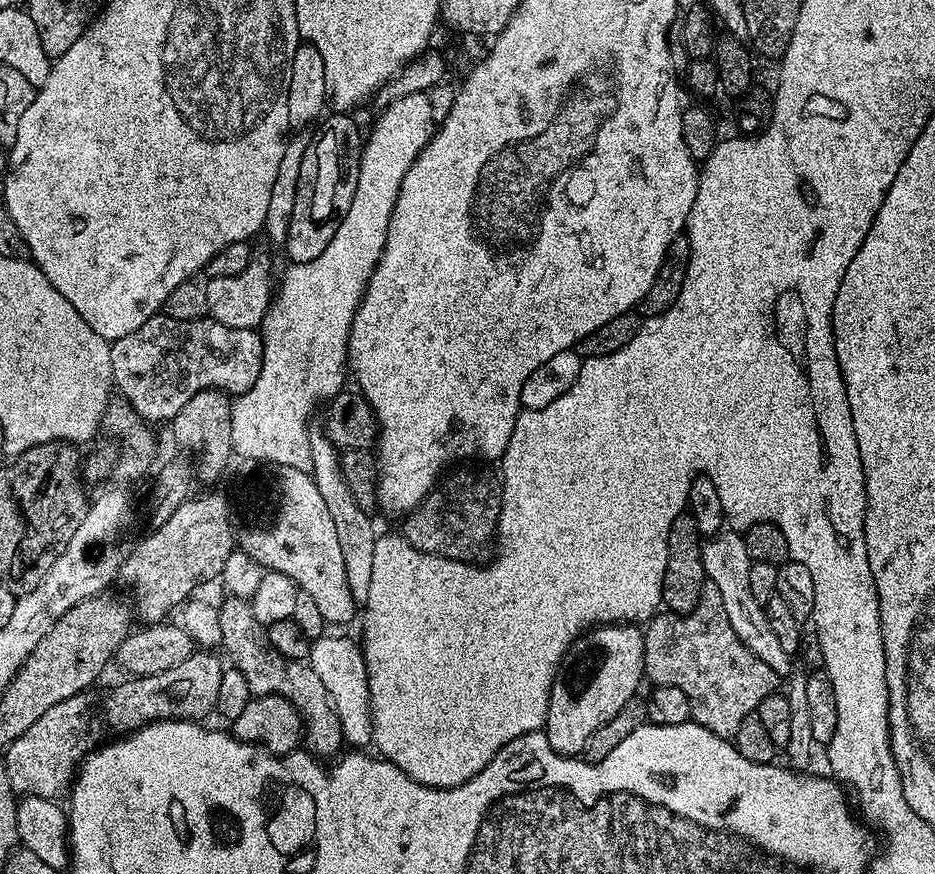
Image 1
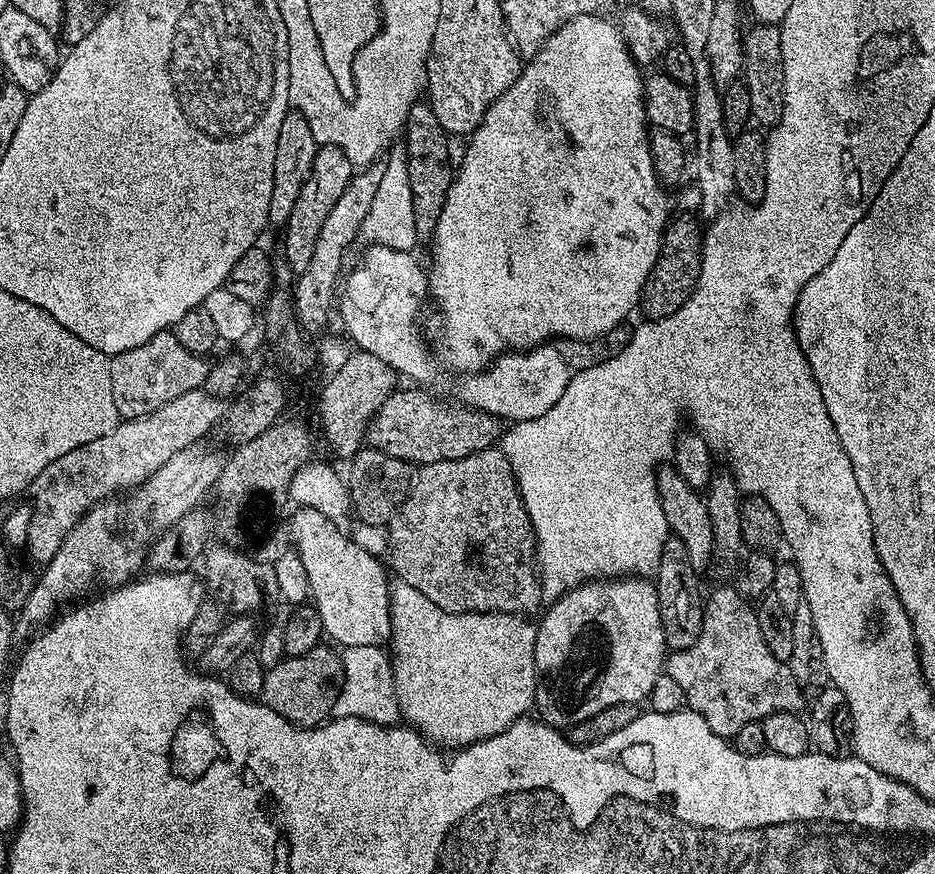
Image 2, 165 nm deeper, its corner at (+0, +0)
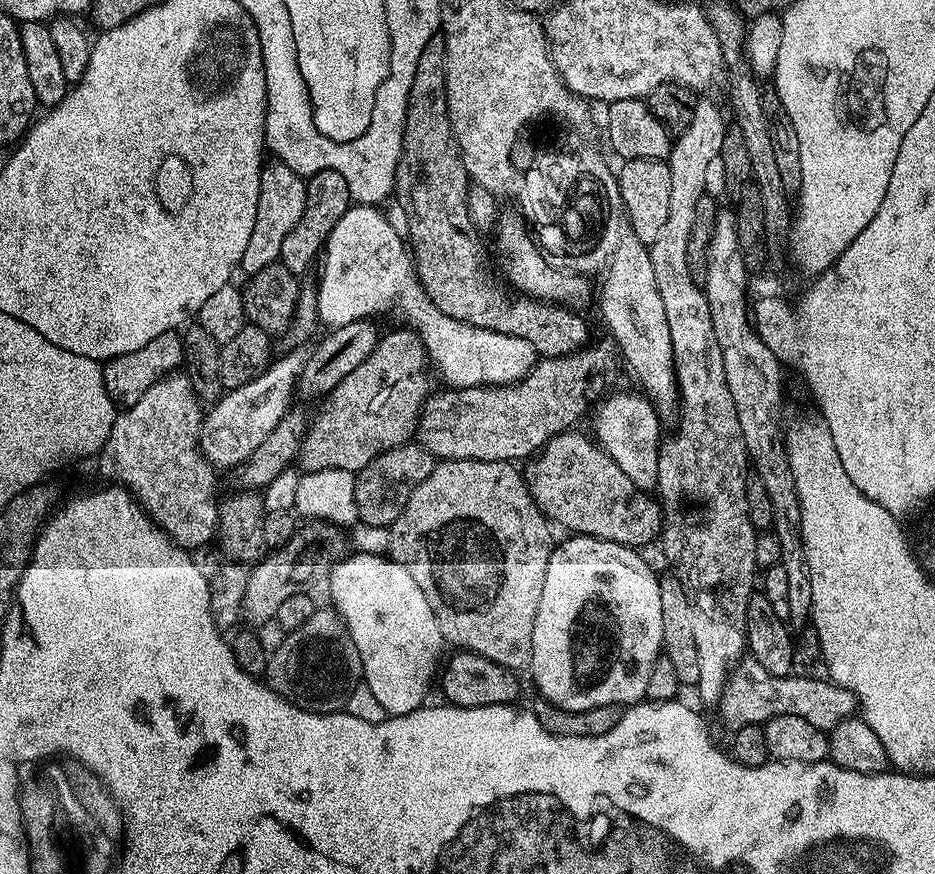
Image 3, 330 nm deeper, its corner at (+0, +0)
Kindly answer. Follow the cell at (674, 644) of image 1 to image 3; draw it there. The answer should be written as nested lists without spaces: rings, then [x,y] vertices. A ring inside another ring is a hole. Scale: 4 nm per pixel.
[[[744,658],[728,676],[724,692],[720,696],[718,711],[732,730],[751,724],[763,726],[770,718],[794,714],[805,722],[818,726],[818,730],[829,733],[834,726],[857,715],[858,705],[854,693],[846,690],[841,684],[832,683],[831,679],[815,680],[795,675],[775,676],[762,670],[757,660]]]

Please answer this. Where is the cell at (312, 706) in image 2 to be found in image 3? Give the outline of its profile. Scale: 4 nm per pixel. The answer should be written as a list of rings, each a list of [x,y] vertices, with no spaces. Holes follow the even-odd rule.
[[[320,606],[307,622],[298,626],[298,630],[287,633],[280,649],[269,655],[266,683],[283,700],[297,704],[308,712],[338,712],[346,708],[355,688],[362,684],[363,674],[364,667],[360,661],[358,646],[354,646],[346,622],[335,608]]]

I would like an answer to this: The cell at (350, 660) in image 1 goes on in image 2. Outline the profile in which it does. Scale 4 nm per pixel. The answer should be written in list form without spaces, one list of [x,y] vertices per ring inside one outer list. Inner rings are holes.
[[[381,645],[354,646],[343,649],[341,660],[344,672],[343,688],[335,700],[332,716],[337,719],[354,717],[384,727],[395,725],[401,715],[396,702],[398,693],[394,686],[389,653]]]

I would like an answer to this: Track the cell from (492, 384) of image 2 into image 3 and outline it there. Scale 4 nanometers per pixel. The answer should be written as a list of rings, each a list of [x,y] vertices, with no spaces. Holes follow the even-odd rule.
[[[356,204],[348,208],[346,214],[342,214],[342,218],[338,218],[338,226],[334,226],[324,244],[323,264],[320,284],[315,285],[321,325],[328,324],[329,329],[335,329],[346,326],[347,323],[379,318],[383,312],[393,312],[400,319],[401,325],[411,328],[420,335],[429,365],[439,379],[441,376],[448,383],[445,385],[449,389],[474,386],[499,388],[502,384],[519,384],[521,378],[536,364],[538,357],[534,346],[530,346],[530,342],[526,342],[524,338],[514,338],[514,334],[498,334],[498,330],[482,330],[478,326],[458,322],[458,318],[452,318],[450,314],[438,310],[438,306],[430,302],[426,290],[416,276],[416,266],[405,237],[397,234],[394,226],[390,226],[390,222],[379,207]]]

